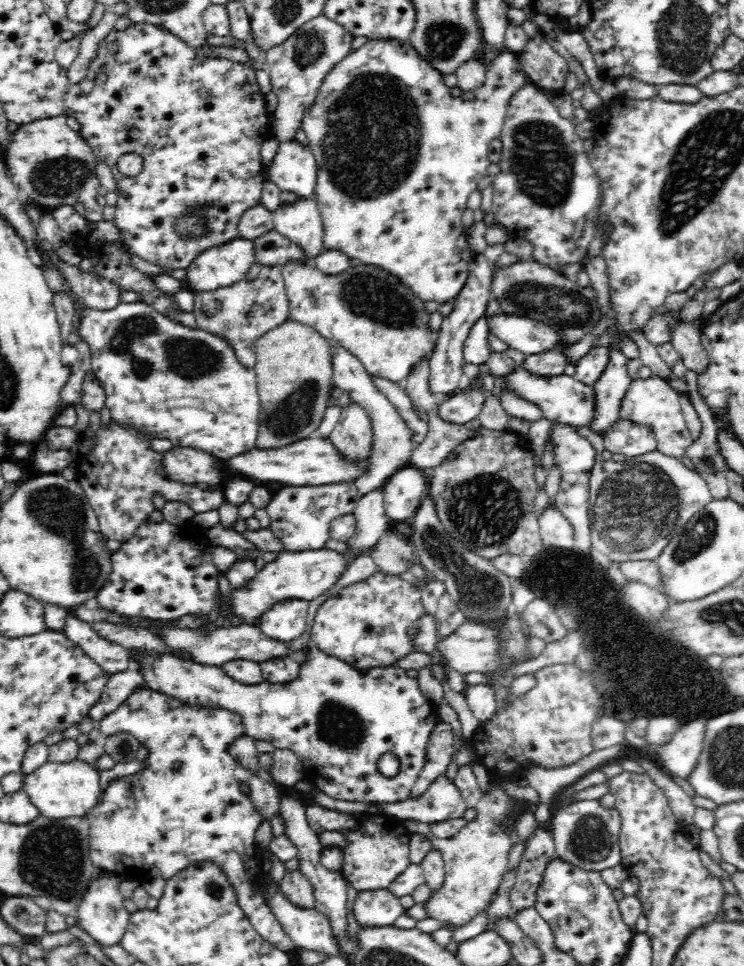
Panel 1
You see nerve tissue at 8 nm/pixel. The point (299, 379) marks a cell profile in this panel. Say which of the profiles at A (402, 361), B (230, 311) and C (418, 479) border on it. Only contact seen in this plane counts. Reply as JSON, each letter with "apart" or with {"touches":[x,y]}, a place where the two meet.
{"A":{"touches":[314,328]},"B":{"touches":[261,336]},"C":"apart"}

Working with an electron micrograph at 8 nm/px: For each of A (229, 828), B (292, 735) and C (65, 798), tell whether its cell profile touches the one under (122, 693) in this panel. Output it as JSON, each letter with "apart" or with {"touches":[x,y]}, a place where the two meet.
{"A":{"touches":[122,703]},"B":{"touches":[144,678]},"C":"apart"}

